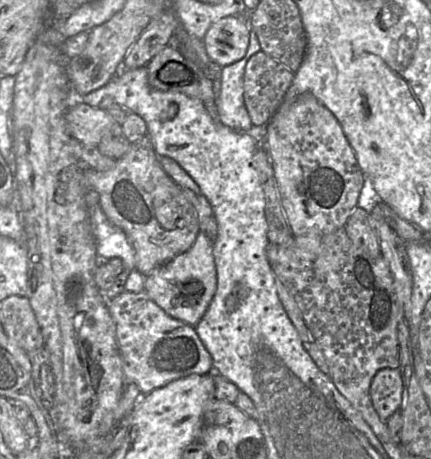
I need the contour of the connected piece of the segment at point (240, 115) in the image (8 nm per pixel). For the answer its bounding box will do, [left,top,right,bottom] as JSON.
[216,58,253,132]

